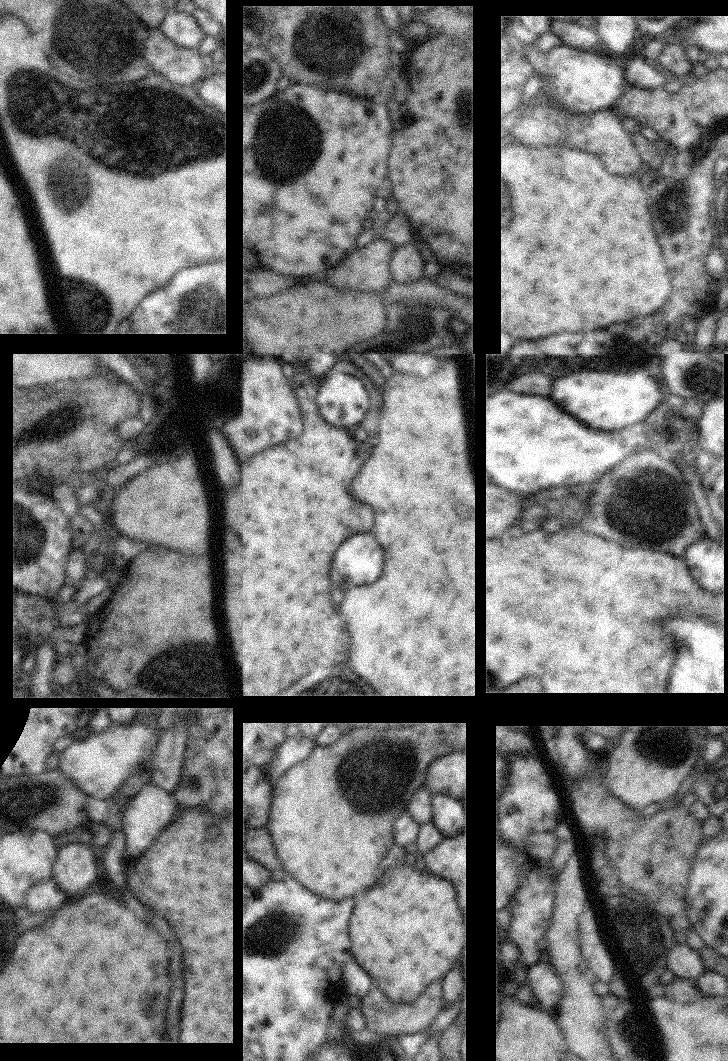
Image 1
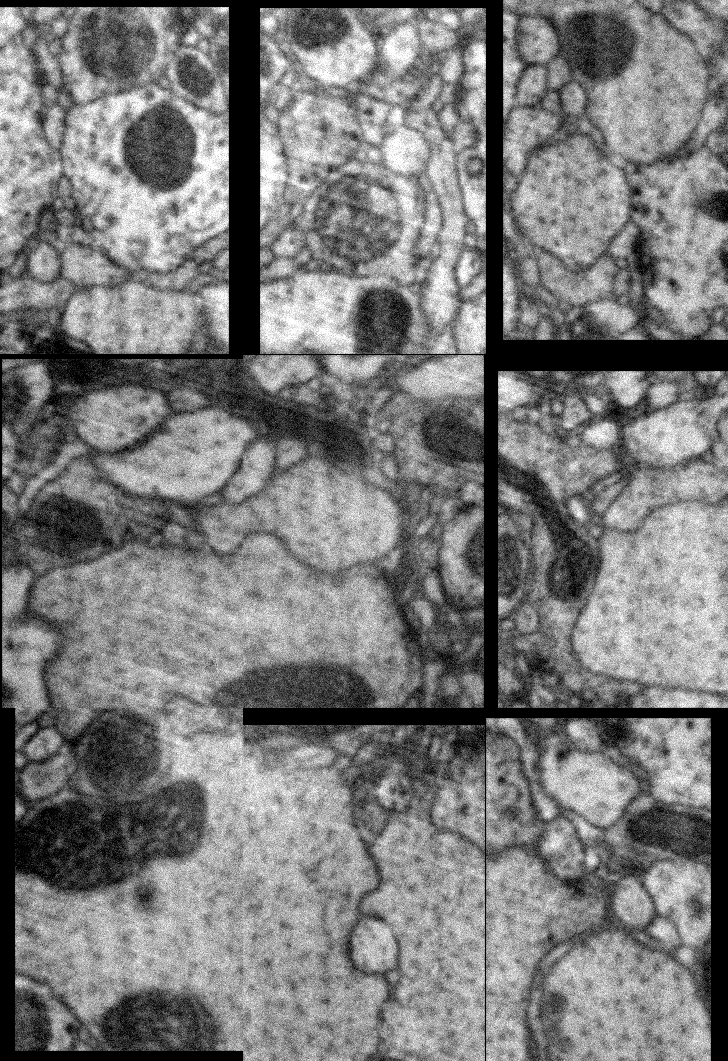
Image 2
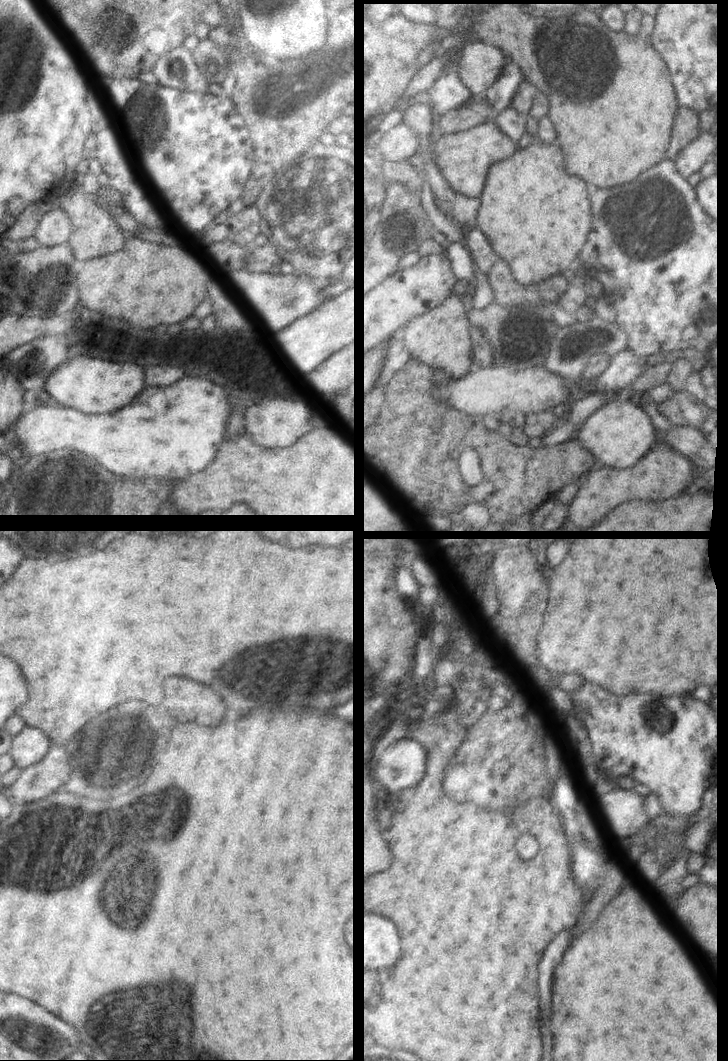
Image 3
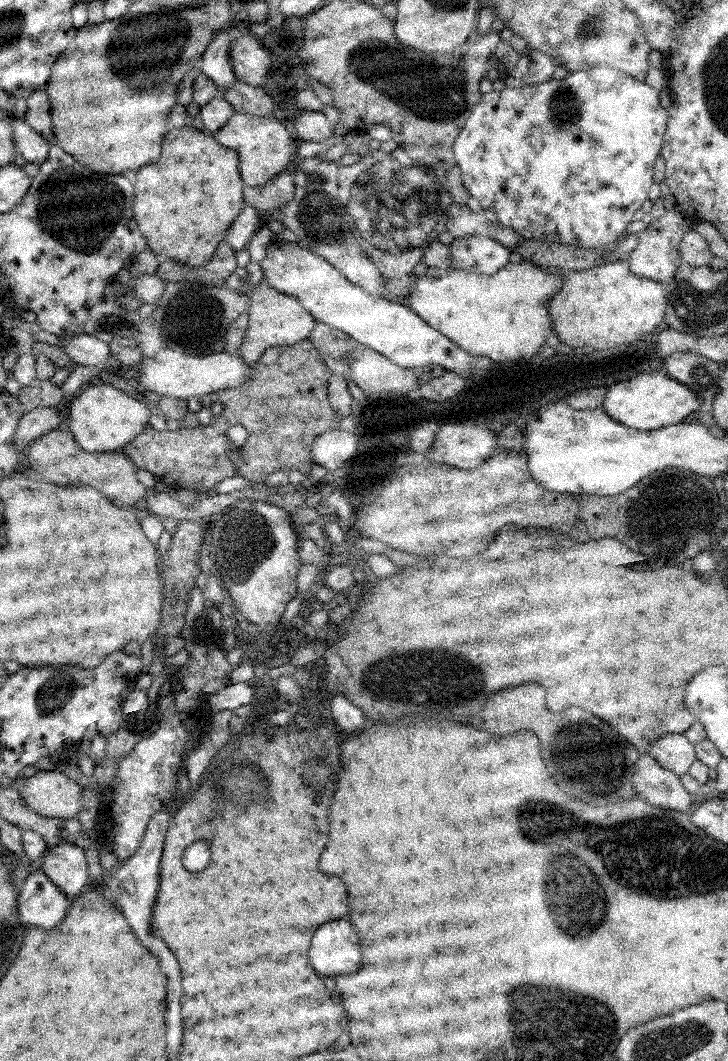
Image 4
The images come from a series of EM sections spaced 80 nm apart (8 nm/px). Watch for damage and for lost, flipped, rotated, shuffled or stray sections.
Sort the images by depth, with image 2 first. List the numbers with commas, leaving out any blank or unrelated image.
2, 1, 3, 4

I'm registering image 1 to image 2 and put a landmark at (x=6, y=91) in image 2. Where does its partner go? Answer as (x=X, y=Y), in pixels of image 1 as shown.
(x=446, y=91)

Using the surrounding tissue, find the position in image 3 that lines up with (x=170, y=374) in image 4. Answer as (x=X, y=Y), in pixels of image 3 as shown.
(x=545, y=391)

